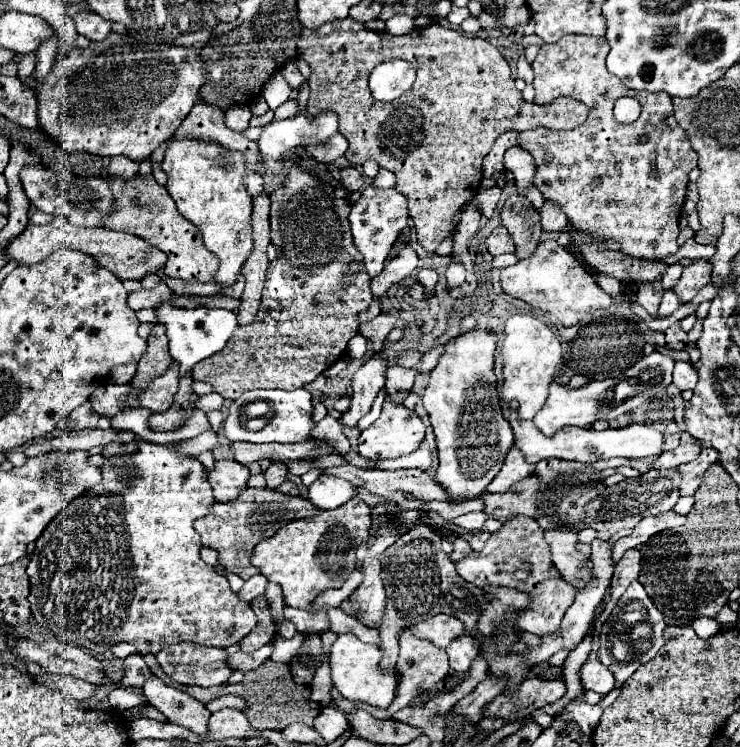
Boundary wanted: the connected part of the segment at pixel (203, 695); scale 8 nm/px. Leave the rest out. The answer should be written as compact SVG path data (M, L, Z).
M267 659L259 669L255 671L247 671L243 681L237 685L219 685L217 689L203 689L203 687L193 687L193 685L179 685L177 689L189 693L191 697L195 697L197 701L209 701L213 697L225 695L225 693L235 693L247 699L249 707L245 711L249 723L253 729L275 729L275 731L283 731L287 725L293 723L305 723L305 725L312 727L313 721L321 707L319 703L311 701L309 697L309 689L305 685L297 685L292 679L290 667L285 663L275 663L271 659Z

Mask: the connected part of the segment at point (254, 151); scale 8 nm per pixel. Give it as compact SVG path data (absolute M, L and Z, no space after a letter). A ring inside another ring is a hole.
M197 101L195 107L191 109L191 113L189 113L187 119L185 119L185 127L183 127L183 129L177 129L171 139L163 141L163 143L153 151L153 155L151 155L153 165L163 161L167 143L171 143L173 139L179 141L179 139L185 137L185 139L201 139L201 141L207 141L207 143L219 143L219 145L225 145L227 149L239 151L239 153L243 153L249 169L253 169L253 171L257 171L257 173L263 173L261 165L257 165L257 163L261 161L261 153L259 153L257 141L249 141L249 139L243 137L241 133L231 131L231 129L225 125L223 115L225 115L225 113L223 113L219 107L209 105L209 103L205 103L205 101Z

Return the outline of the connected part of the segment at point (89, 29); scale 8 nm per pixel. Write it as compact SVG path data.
M67 5L67 13L71 13L71 17L75 17L77 31L81 35L85 35L89 41L103 41L109 37L113 23L99 17L97 13L91 13L89 9L83 9L77 5Z

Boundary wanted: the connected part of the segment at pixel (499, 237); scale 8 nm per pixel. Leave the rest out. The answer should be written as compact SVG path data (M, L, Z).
M499 225L485 241L487 249L491 255L501 255L501 253L513 253L515 251L515 245L513 245L513 237L509 235L509 231Z

